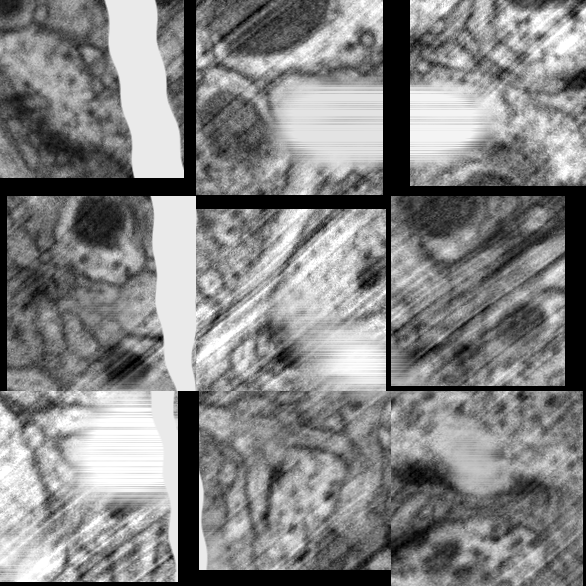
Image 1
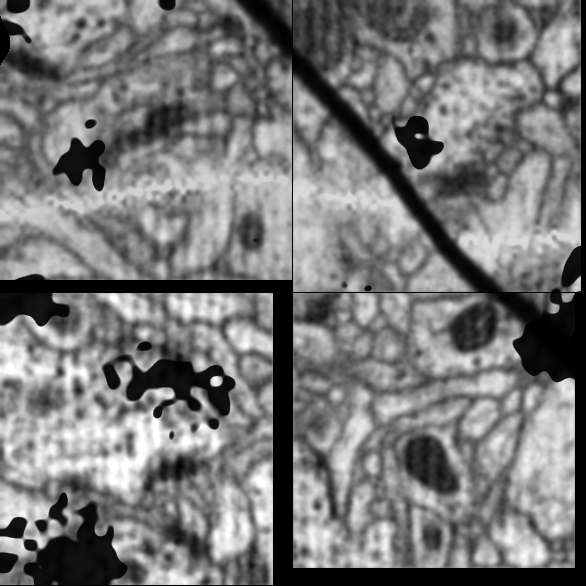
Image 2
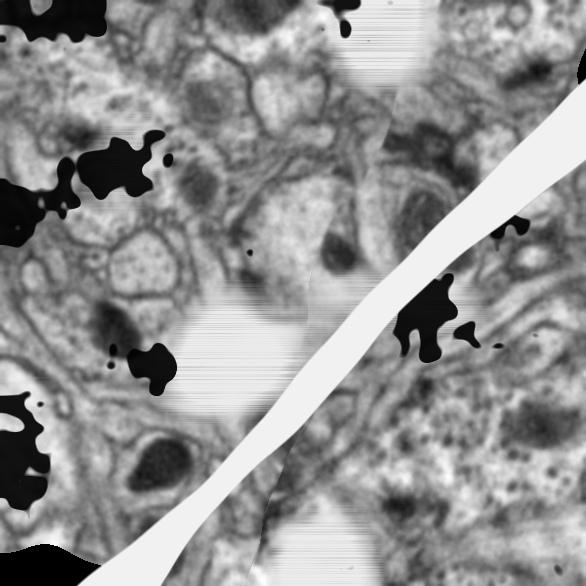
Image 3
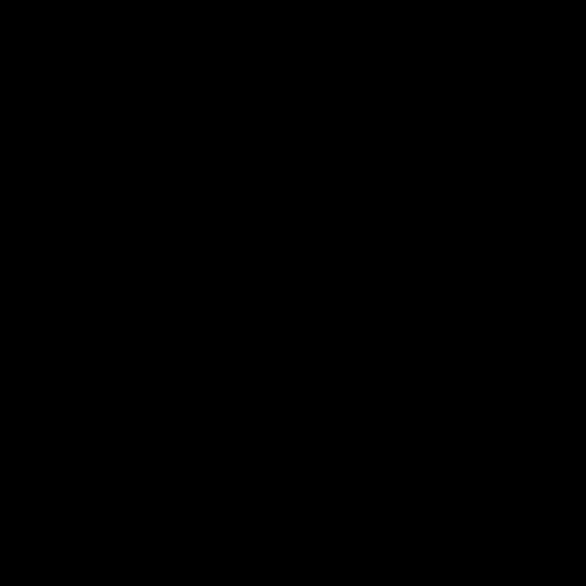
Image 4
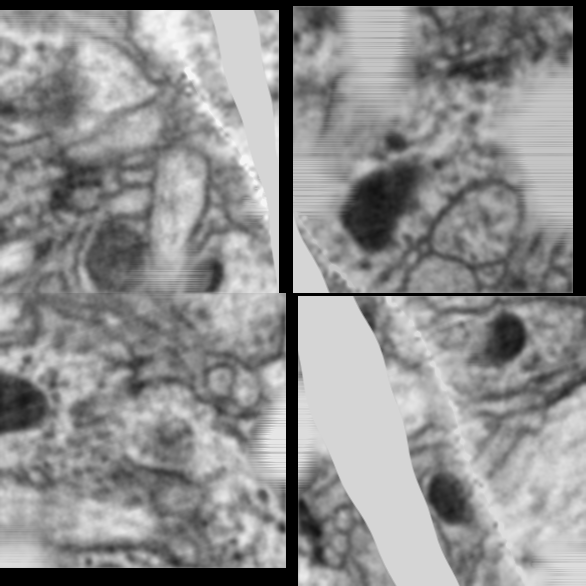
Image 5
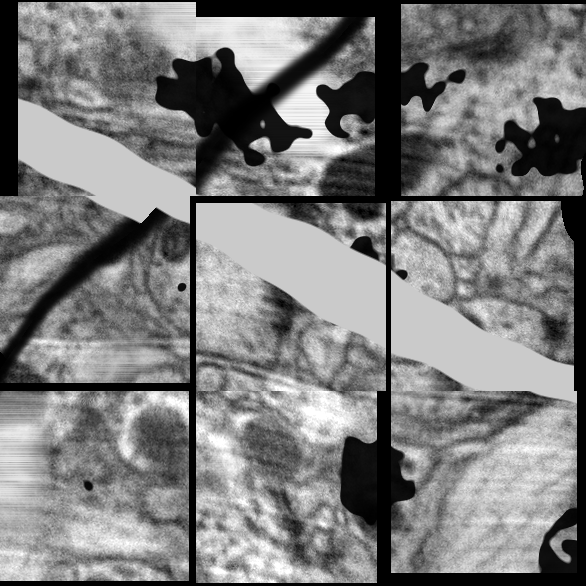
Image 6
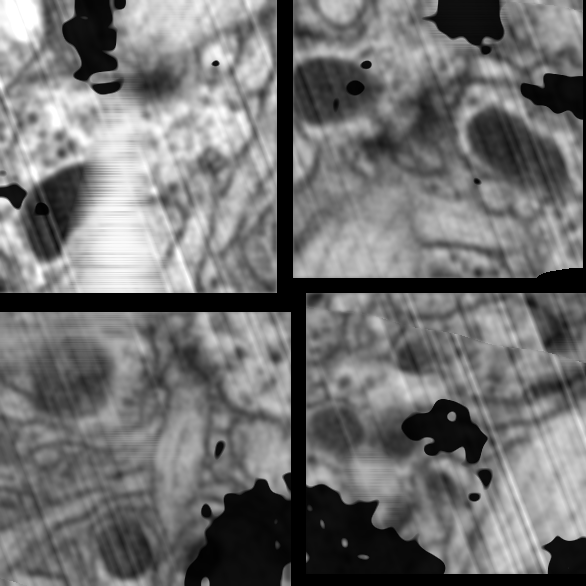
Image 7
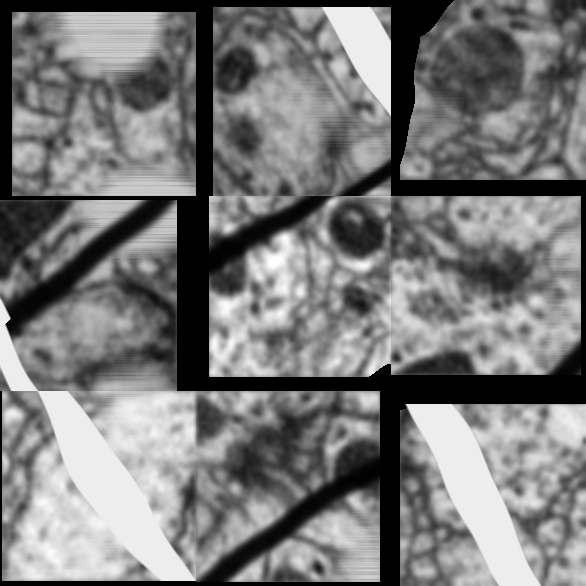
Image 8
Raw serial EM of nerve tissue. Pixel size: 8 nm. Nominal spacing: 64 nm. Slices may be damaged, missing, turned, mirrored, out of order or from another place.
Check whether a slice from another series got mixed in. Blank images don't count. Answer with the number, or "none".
none

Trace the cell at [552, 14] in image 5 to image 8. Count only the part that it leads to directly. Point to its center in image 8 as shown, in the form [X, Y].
[566, 254]

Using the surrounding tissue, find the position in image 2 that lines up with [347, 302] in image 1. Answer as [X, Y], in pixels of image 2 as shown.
[271, 263]

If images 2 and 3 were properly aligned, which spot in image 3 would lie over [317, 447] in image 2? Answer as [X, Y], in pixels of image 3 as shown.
[278, 498]

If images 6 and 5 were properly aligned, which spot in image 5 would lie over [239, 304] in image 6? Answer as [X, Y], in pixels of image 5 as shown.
[261, 301]

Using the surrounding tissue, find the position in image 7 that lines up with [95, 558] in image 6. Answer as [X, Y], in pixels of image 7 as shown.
[437, 243]

